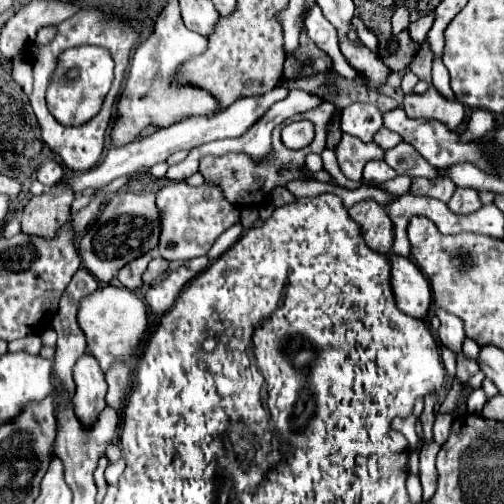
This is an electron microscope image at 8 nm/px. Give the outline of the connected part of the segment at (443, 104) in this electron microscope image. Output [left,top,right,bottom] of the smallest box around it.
[402,87,464,129]

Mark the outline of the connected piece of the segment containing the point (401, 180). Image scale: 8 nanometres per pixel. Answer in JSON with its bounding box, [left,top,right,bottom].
[378,175,411,196]

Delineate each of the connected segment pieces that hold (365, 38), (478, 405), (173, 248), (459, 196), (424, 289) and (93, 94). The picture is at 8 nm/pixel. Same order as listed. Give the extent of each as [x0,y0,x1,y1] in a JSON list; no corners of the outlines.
[[354,17,380,53],[466,389,486,415],[156,181,240,261],[448,187,482,215],[390,255,432,319],[46,47,114,127]]

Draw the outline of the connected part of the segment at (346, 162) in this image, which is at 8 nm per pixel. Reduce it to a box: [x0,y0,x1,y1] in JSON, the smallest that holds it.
[334,133,384,181]

